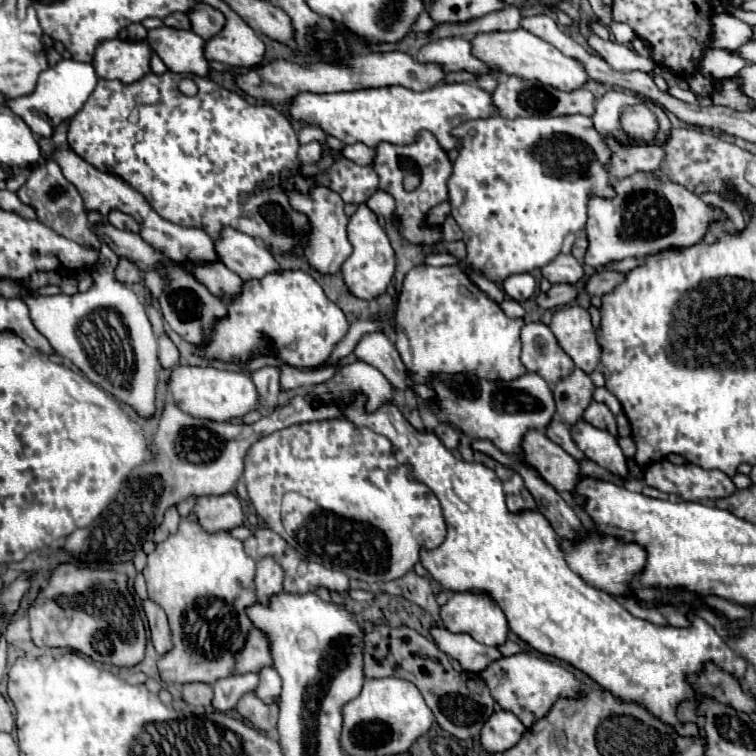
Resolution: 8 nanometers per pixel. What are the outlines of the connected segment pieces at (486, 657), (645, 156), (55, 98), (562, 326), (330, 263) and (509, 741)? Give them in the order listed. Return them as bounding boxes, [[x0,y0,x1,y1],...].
[[432,629,502,673],[606,139,666,179],[4,59,98,137],[550,305,600,373],[288,187,348,271],[480,711,526,753]]

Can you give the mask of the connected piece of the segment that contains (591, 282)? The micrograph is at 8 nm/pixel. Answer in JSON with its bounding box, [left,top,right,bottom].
[586,269,626,297]

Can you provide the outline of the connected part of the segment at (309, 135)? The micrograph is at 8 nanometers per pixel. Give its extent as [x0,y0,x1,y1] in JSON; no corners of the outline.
[298,125,326,145]

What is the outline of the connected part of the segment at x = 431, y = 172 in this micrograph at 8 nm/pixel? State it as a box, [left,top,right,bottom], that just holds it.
[374,131,452,245]

